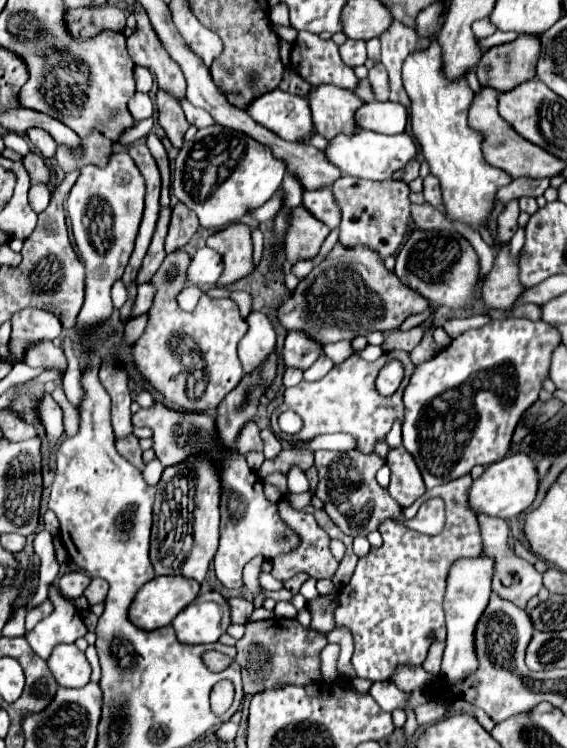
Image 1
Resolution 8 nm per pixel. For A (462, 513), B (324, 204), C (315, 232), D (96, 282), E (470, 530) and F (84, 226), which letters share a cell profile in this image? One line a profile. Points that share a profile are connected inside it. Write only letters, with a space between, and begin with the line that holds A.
A E
B
C
D F

